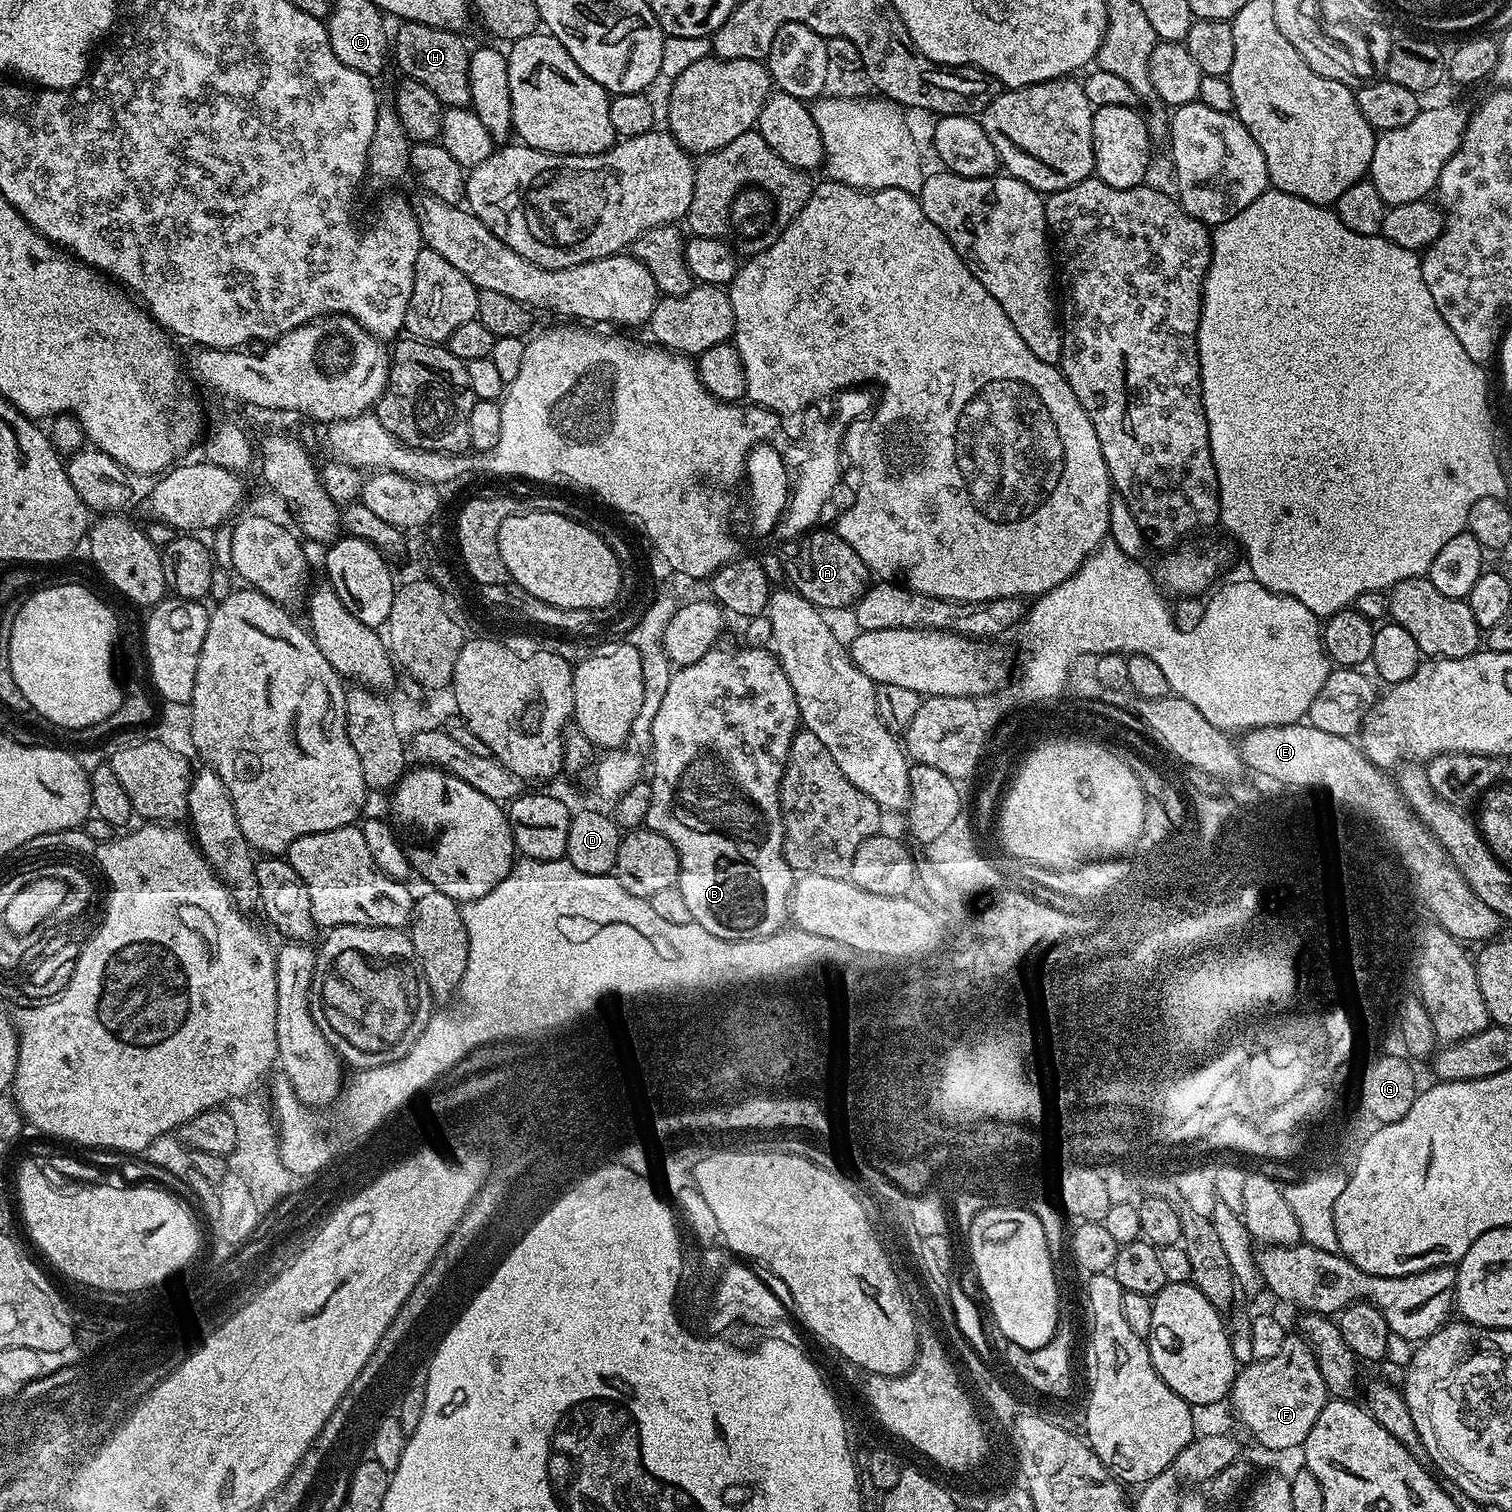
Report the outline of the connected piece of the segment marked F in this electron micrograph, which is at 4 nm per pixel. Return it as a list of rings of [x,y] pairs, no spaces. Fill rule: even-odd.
[[[1289,1335],[1284,1341],[1282,1350],[1274,1354],[1274,1358],[1252,1360],[1237,1371],[1236,1380],[1232,1383],[1230,1408],[1235,1419],[1244,1423],[1244,1428],[1264,1448],[1272,1452],[1284,1452],[1287,1448],[1299,1449],[1304,1443],[1306,1434],[1310,1434],[1310,1426],[1318,1422],[1318,1414],[1322,1414],[1322,1406],[1330,1399],[1326,1382],[1322,1382],[1322,1370],[1318,1368],[1316,1354],[1307,1339],[1299,1335]]]

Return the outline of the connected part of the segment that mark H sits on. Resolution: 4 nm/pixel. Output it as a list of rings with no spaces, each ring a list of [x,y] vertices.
[[[409,20],[394,32],[394,64],[404,71],[410,80],[422,82],[434,98],[445,108],[467,108],[470,105],[470,74],[468,73],[469,45],[464,45],[459,31],[435,28],[422,22]]]

